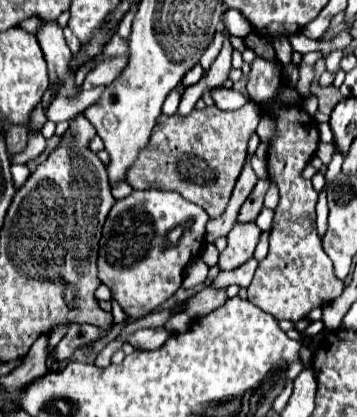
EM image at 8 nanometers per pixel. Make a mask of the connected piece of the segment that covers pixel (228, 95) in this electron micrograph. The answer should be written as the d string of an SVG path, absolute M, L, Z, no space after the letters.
M221 86L211 89L211 96L217 108L221 110L235 110L245 104L247 98L232 88L226 89Z

